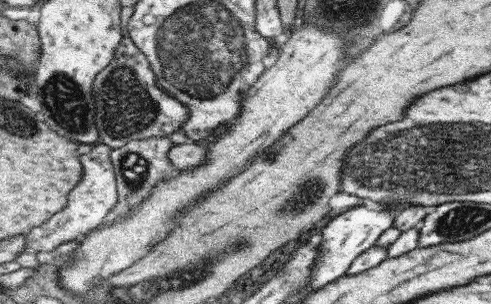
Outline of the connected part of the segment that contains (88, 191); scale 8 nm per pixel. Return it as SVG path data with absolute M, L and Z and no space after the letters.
M103 142L93 147L88 153L82 155L84 166L83 180L70 192L65 209L59 211L41 226L35 227L25 238L26 248L14 260L23 267L34 267L37 252L51 252L64 242L77 240L79 236L87 234L103 222L117 206L119 202L119 191L115 173L115 164L111 160L113 149Z

